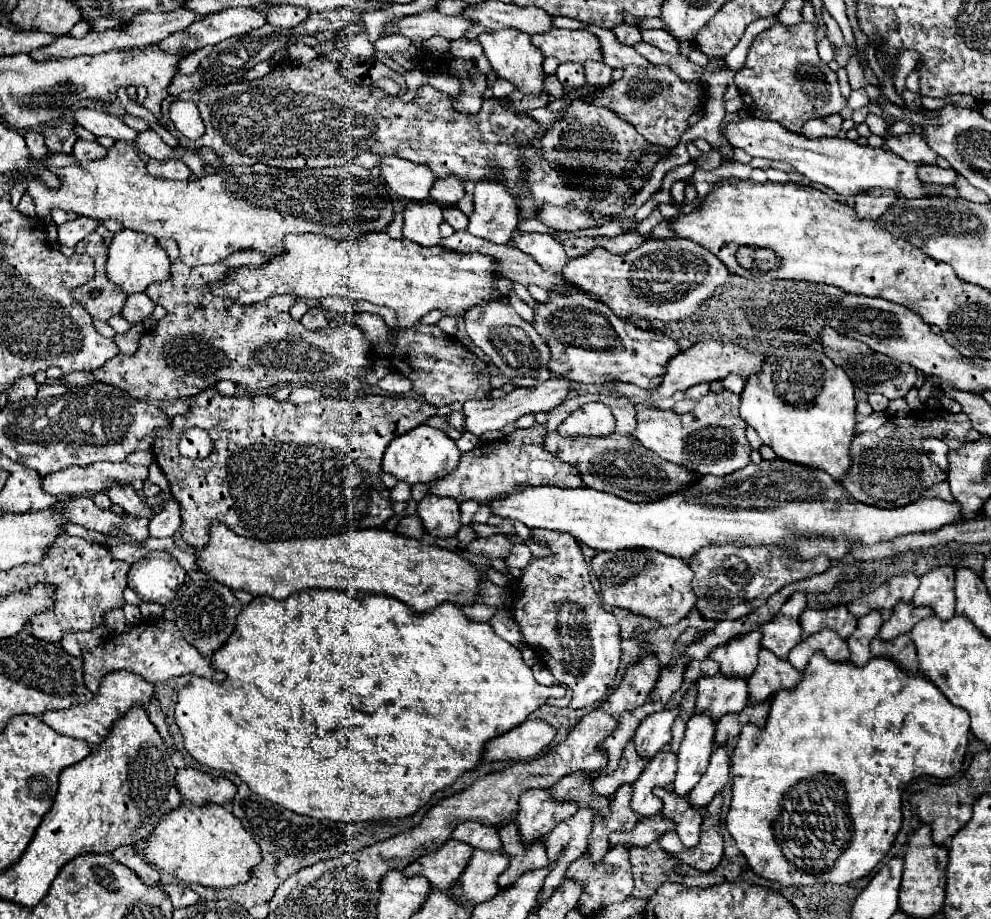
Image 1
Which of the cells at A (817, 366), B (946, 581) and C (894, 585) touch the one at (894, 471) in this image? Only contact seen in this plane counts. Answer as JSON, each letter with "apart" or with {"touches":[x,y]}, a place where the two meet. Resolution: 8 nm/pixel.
{"A":{"touches":[850,457]},"B":"apart","C":"apart"}

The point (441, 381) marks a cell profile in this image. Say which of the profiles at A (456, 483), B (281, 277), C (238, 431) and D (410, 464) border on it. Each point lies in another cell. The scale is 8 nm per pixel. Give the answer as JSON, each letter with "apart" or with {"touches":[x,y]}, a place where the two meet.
{"A":"apart","B":{"touches":[408,327]},"C":{"touches":[424,400]},"D":"apart"}

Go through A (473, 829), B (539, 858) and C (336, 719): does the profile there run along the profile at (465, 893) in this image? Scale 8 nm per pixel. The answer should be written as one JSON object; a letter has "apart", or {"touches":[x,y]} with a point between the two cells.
{"A":{"touches":[486,850]},"B":{"touches":[505,869]},"C":"apart"}

